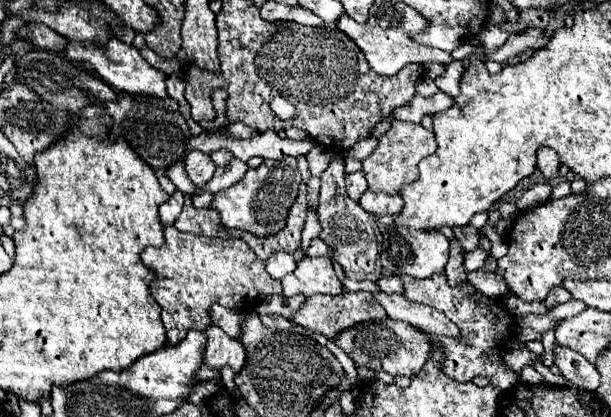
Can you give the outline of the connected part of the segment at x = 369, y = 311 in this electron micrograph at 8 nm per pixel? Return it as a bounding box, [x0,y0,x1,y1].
[291,292,387,338]

